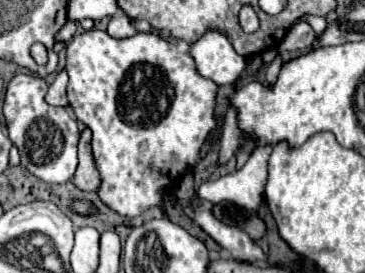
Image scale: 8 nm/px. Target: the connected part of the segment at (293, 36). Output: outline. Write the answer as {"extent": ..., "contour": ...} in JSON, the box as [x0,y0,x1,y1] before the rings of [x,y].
{"extent":[279,21,315,55],"contour":[[[307,21],[297,23],[287,35],[285,39],[279,43],[279,53],[289,53],[289,55],[297,55],[303,53],[311,47],[311,43],[315,41],[315,31],[311,29],[311,25]]]}

